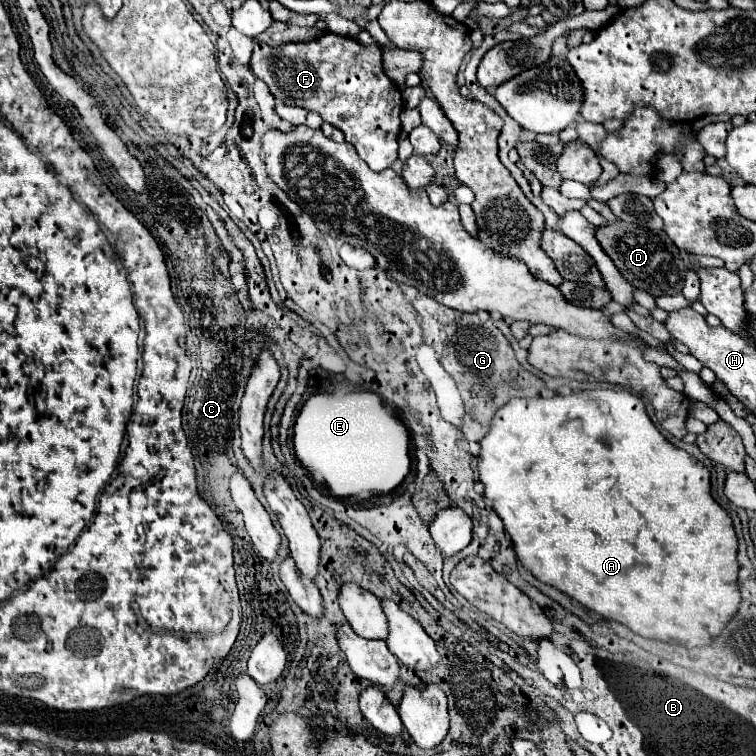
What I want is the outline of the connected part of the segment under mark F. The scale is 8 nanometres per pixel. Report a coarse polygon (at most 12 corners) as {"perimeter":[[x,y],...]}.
{"perimeter":[[331,31],[249,65],[317,111],[373,171],[397,159],[403,99],[381,49]]}

